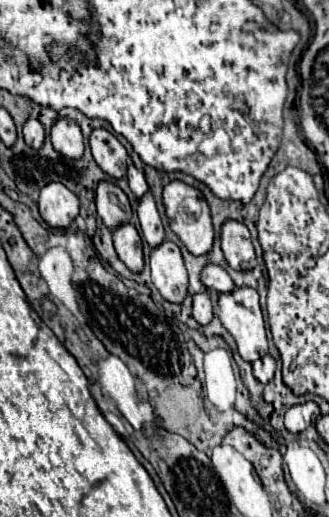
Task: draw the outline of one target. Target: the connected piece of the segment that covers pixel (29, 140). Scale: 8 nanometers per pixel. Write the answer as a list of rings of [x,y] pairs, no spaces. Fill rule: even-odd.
[[[27,119],[27,123],[23,125],[23,137],[25,137],[25,143],[33,149],[39,149],[43,145],[45,129],[39,123],[39,119]]]

